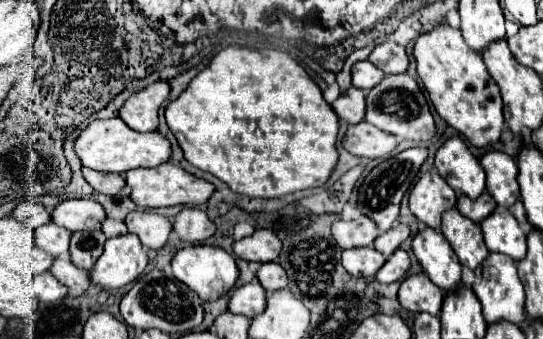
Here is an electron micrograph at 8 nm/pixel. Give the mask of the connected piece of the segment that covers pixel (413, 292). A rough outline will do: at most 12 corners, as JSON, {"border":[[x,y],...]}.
{"border":[[423,273],[401,283],[399,303],[439,315],[443,291]]}

